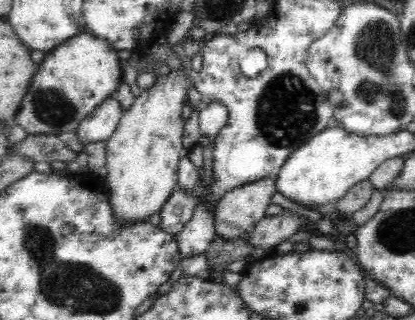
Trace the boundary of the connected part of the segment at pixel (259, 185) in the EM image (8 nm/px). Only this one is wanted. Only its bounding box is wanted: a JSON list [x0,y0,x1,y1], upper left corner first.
[213,177,277,240]

